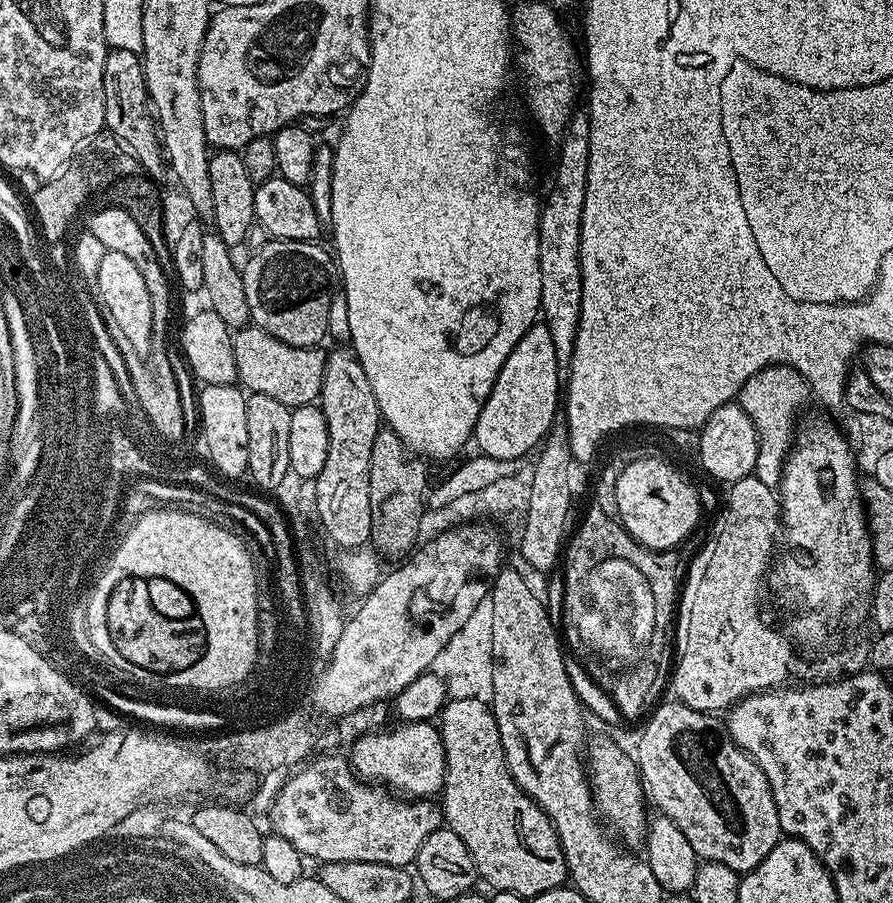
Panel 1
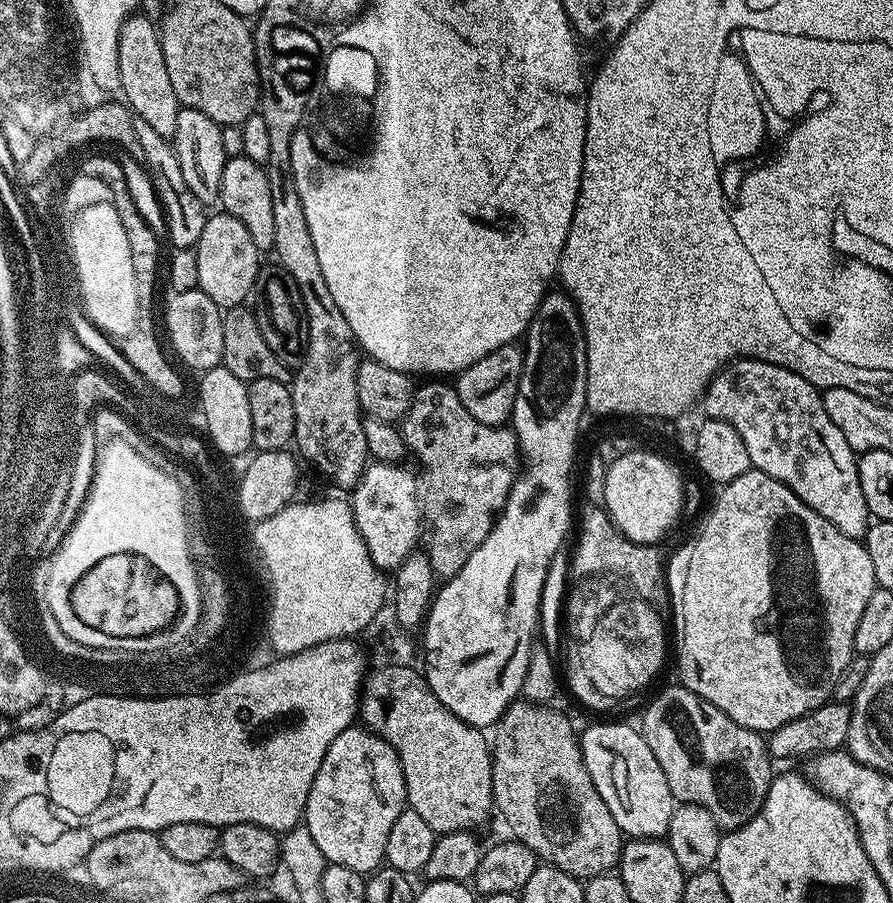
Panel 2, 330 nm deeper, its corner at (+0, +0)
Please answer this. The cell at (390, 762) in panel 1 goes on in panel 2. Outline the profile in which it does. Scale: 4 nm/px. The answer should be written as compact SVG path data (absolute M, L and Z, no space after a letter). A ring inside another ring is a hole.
M360 726L342 730L342 734L330 742L330 750L326 750L322 766L318 766L318 774L307 797L303 823L328 864L346 866L361 874L372 874L385 863L386 838L390 838L390 829L394 827L398 814L404 812L408 795L398 754L383 738Z

